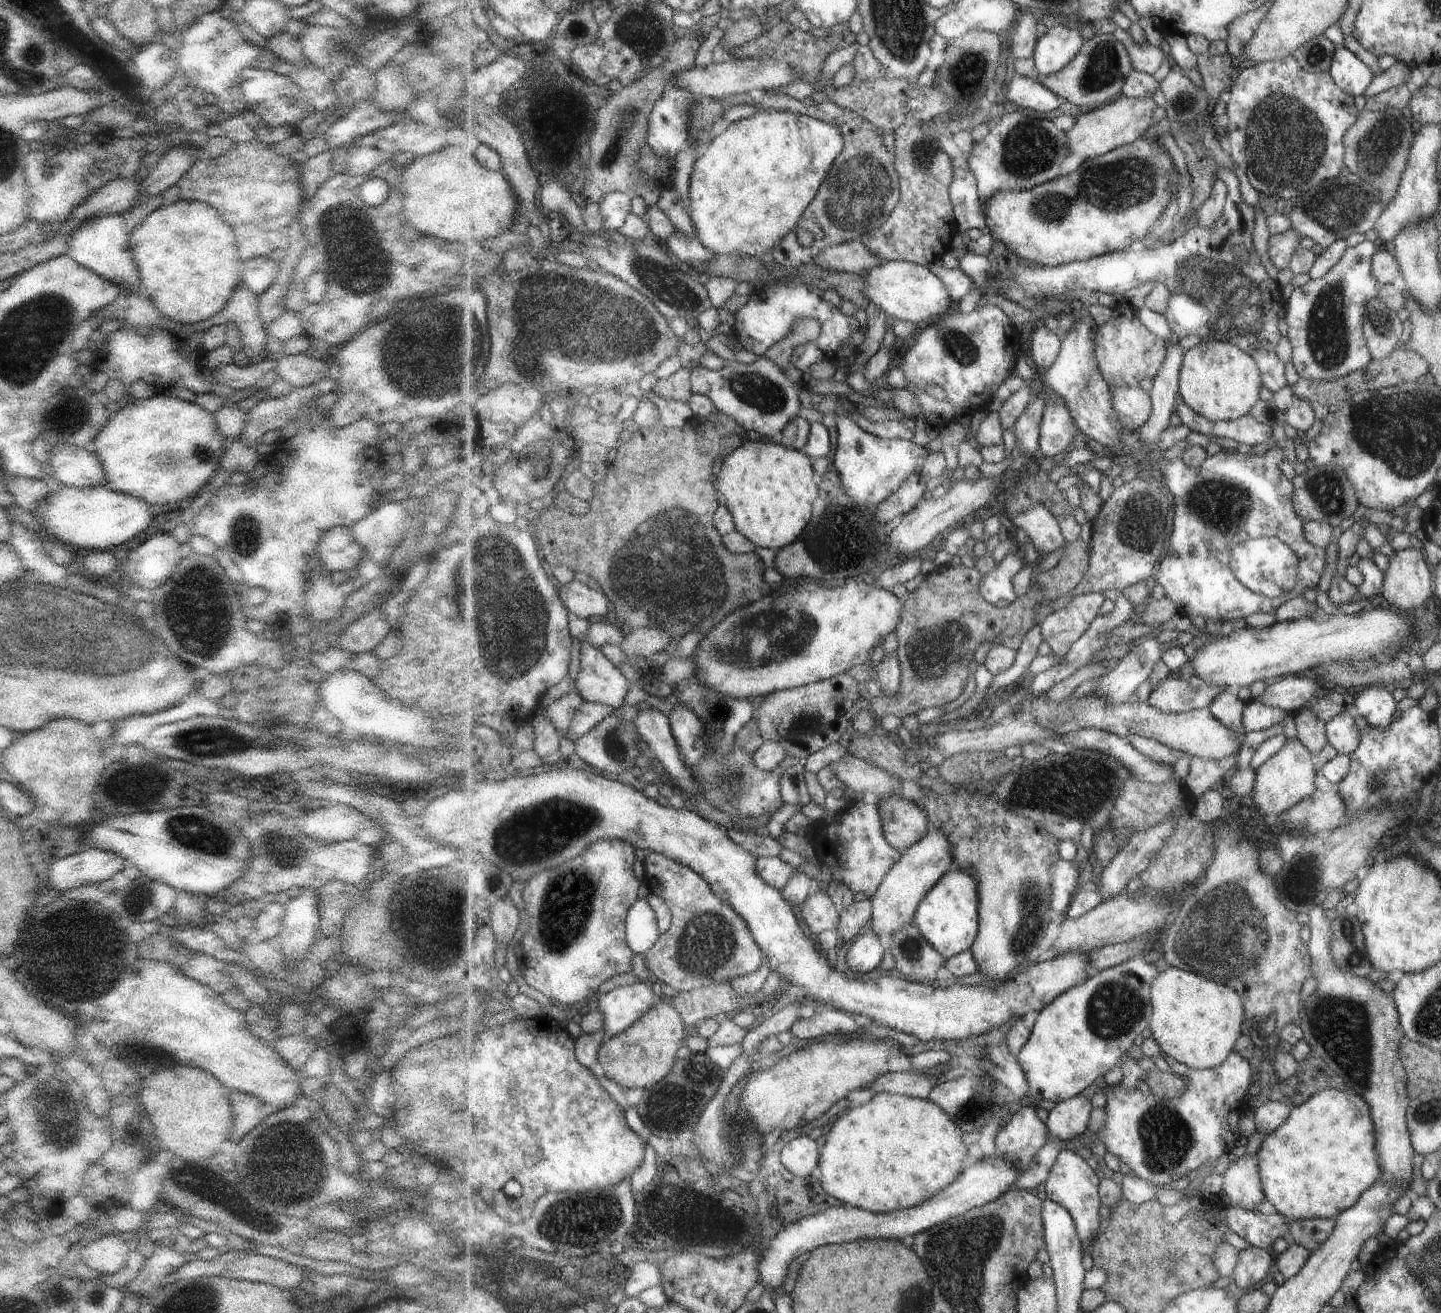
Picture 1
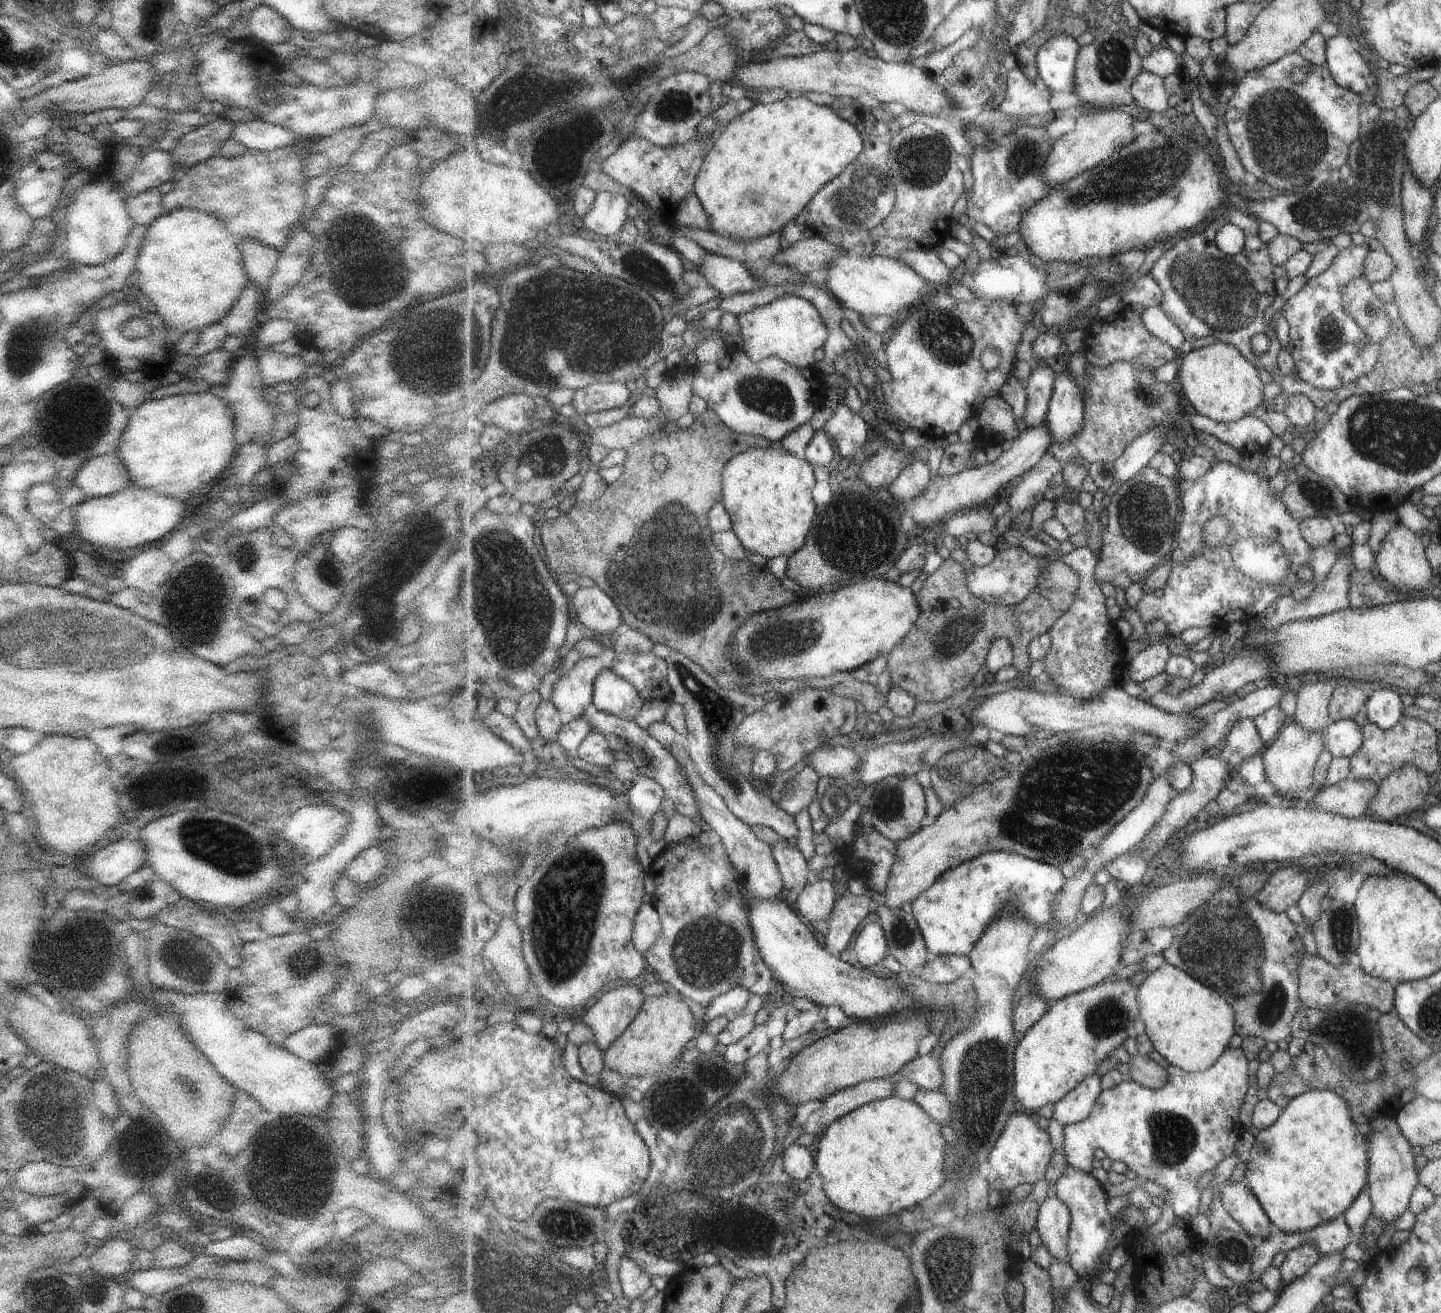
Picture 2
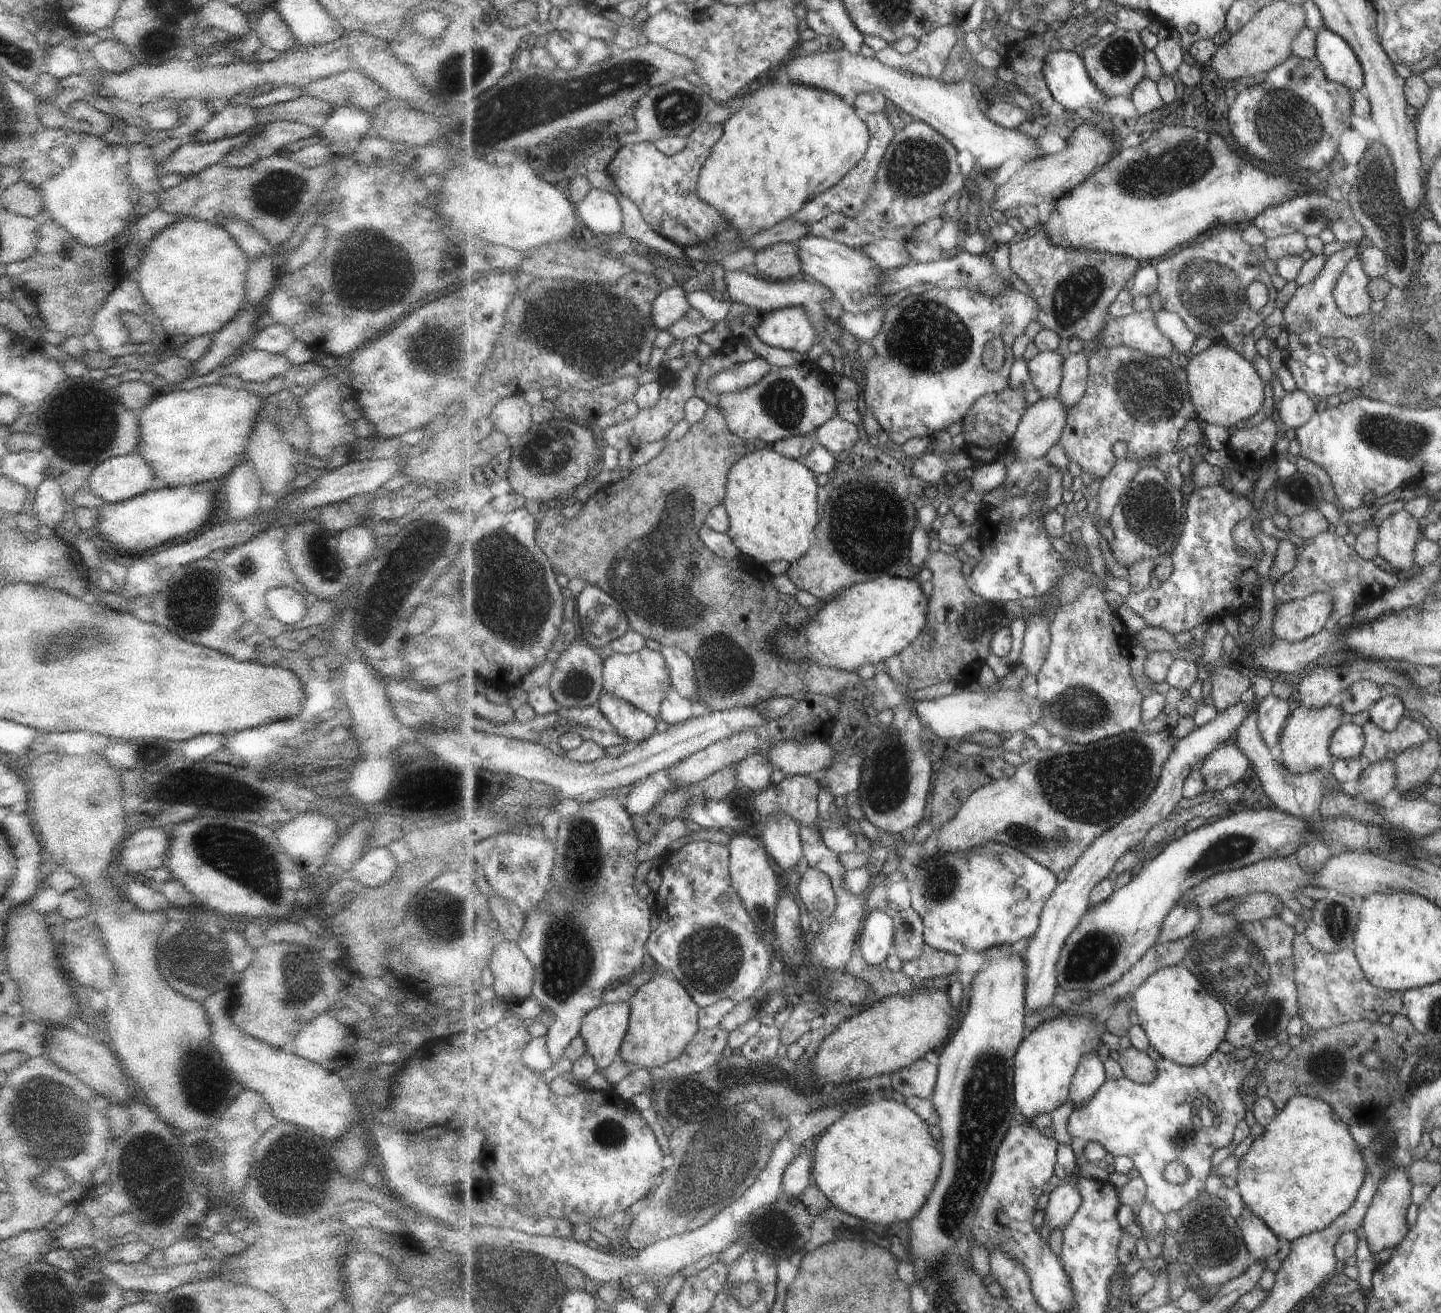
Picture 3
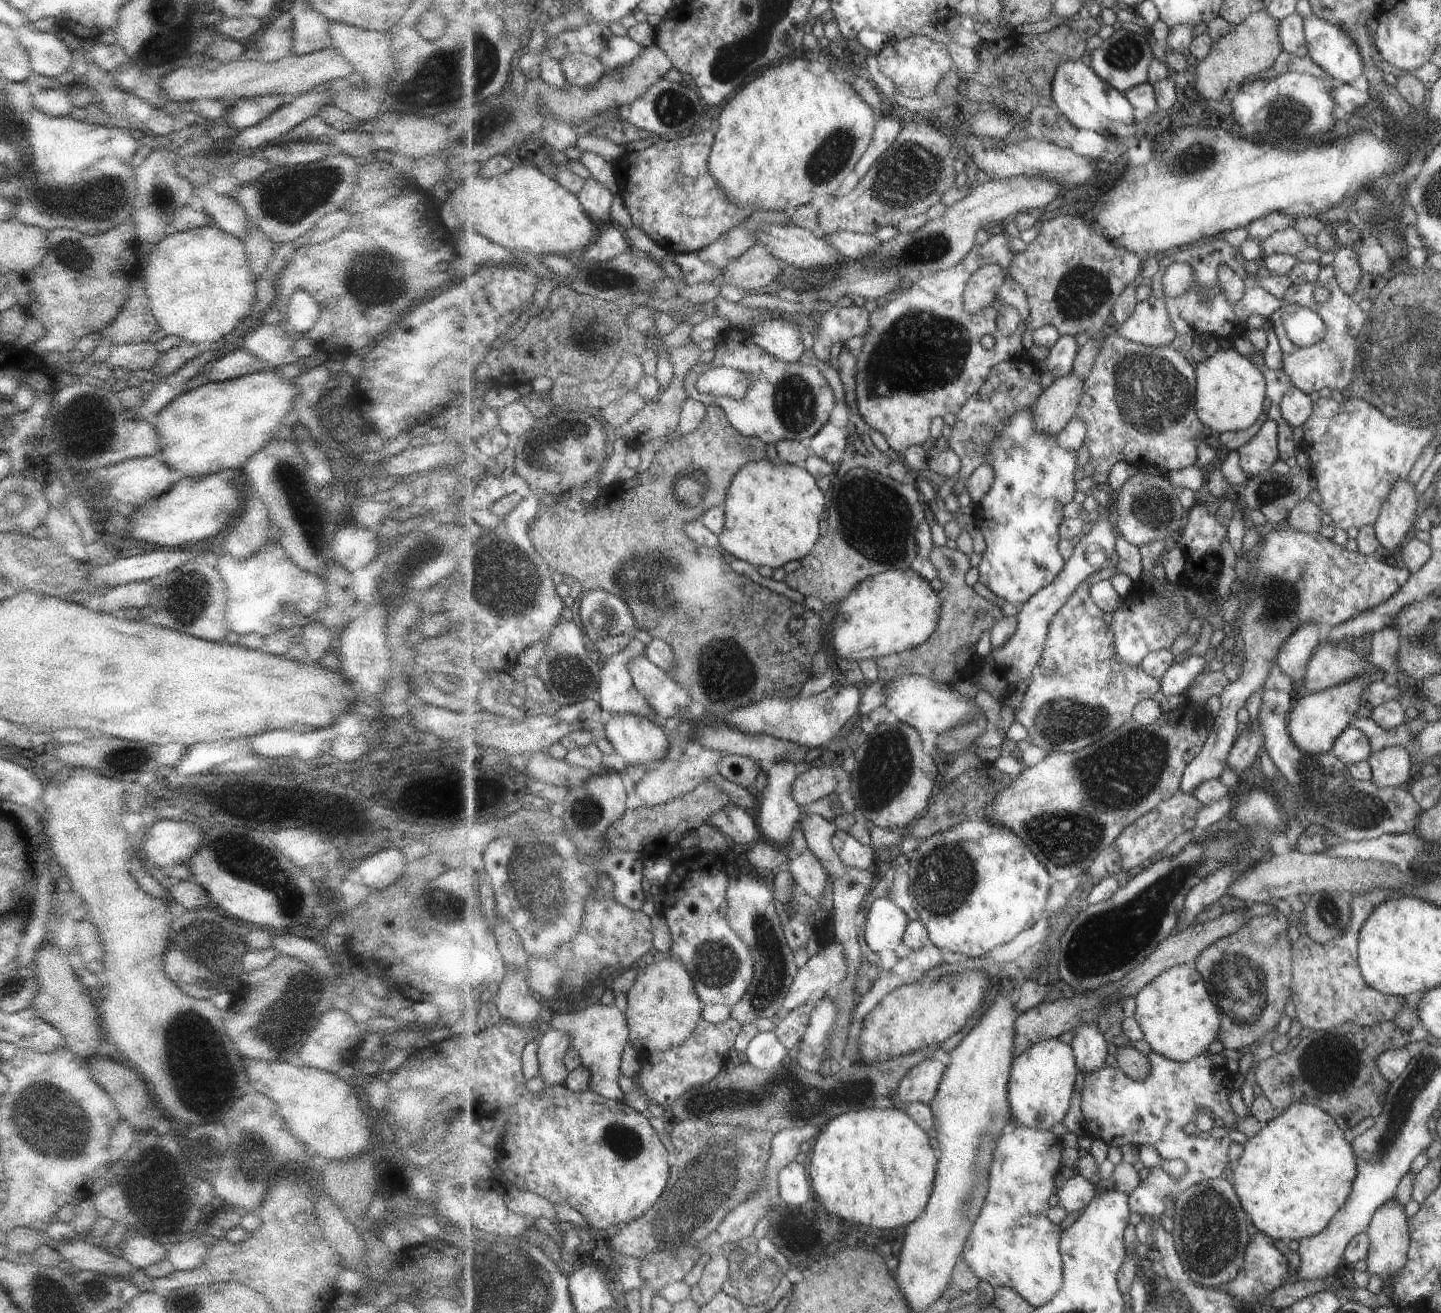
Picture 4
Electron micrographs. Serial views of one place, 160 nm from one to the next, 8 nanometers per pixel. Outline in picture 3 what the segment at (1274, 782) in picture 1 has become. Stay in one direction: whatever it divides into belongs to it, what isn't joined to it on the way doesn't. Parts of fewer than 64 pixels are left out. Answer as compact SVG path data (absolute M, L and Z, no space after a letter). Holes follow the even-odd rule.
M1333 703L1320 709L1299 705L1289 717L1278 746L1280 748L1278 758L1284 768L1292 775L1304 775L1317 772L1323 766L1329 766L1334 760L1330 753L1330 742L1336 730L1344 724L1343 716L1344 711Z

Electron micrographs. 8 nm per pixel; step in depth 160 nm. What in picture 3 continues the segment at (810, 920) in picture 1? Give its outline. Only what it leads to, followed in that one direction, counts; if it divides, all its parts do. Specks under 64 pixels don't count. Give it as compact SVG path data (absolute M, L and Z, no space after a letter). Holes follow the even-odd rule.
M809 866L799 882L799 895L808 914L822 923L834 913L837 906L831 879L818 868Z

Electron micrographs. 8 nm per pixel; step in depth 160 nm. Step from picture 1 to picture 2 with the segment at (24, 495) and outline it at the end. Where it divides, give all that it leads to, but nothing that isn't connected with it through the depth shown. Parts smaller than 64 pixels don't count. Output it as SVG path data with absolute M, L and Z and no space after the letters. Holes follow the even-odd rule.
M52 483L31 486L27 492L25 506L29 514L44 526L49 525L63 509L58 492Z

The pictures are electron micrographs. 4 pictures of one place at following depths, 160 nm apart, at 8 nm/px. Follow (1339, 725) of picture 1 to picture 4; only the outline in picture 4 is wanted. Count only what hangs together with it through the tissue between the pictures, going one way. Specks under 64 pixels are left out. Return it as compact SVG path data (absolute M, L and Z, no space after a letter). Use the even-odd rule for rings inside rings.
M1351 725L1333 745L1333 754L1347 766L1365 761L1371 754L1365 732Z

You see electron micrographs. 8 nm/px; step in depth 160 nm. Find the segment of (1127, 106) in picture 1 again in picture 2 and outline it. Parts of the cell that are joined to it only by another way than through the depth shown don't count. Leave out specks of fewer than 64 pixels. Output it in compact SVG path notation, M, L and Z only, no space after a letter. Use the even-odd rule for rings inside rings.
M1091 109L1079 112L1076 118L1075 128L1057 139L1051 152L1045 158L1043 170L1045 182L1048 183L1048 190L1063 184L1063 182L1069 182L1069 180L1081 176L1083 172L1103 164L1113 154L1117 154L1124 146L1128 146L1138 138L1135 130L1133 130L1136 118L1123 112L1123 110Z

